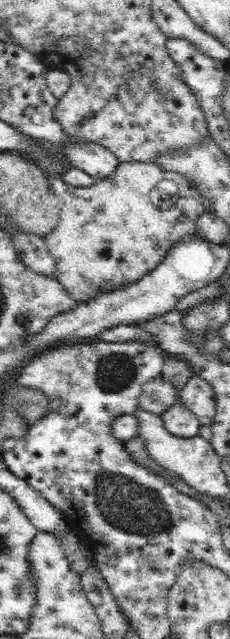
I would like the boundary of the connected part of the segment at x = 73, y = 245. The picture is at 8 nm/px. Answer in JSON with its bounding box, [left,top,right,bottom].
[45,162,212,303]

